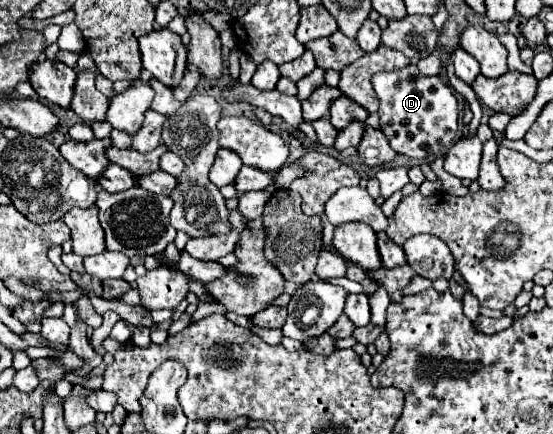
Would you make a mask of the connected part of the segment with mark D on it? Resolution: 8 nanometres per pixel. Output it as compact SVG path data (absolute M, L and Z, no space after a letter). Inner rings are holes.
M411 61L405 69L397 69L397 71L385 71L385 73L375 73L375 77L371 79L371 85L377 93L379 99L379 125L381 131L385 133L385 137L389 139L391 147L411 159L437 159L443 157L443 153L453 145L455 135L457 135L457 121L459 121L459 109L457 109L457 99L453 95L453 89L445 83L445 79L441 77L425 77L419 73L417 63Z

